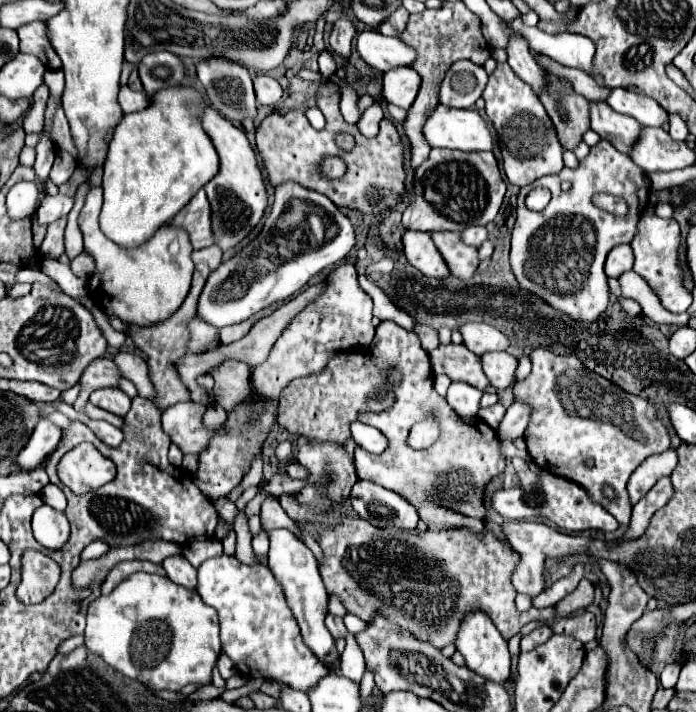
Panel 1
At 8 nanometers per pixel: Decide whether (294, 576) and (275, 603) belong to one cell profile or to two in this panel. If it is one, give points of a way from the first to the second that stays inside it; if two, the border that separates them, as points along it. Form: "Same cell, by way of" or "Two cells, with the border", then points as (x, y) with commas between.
Two cells, with the border (266, 564), (282, 587), (288, 608), (291, 608), (292, 614), (295, 616), (296, 622), (300, 627), (300, 634), (304, 644), (325, 666)

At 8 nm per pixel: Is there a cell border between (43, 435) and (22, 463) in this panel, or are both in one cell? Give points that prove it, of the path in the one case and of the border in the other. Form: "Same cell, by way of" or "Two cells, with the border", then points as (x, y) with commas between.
Same cell, by way of (36, 448)

